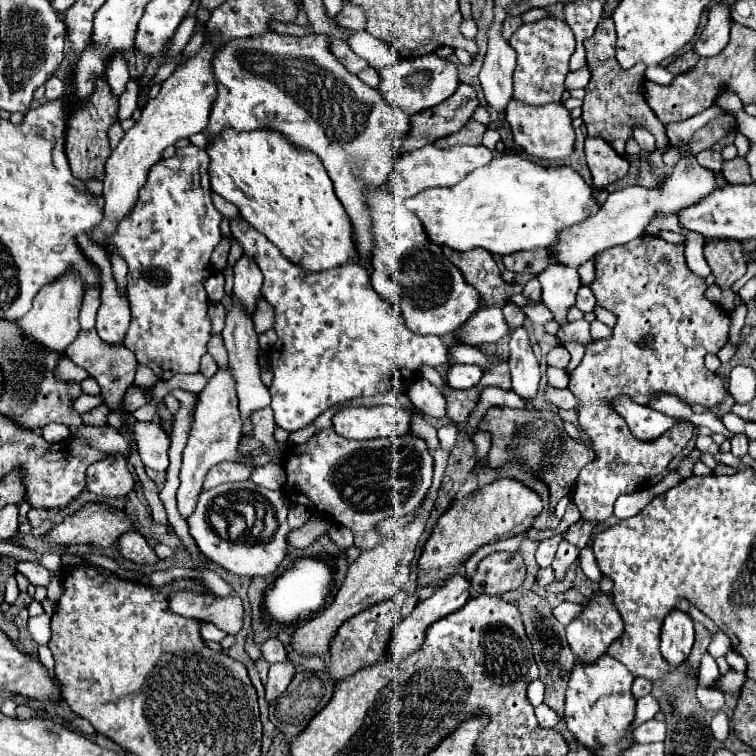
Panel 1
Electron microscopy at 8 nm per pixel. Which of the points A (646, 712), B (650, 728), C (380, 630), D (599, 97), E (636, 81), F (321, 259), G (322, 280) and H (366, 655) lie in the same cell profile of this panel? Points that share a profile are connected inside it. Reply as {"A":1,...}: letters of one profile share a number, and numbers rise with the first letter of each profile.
{"A":1,"B":2,"C":3,"D":4,"E":4,"F":5,"G":6,"H":3}

